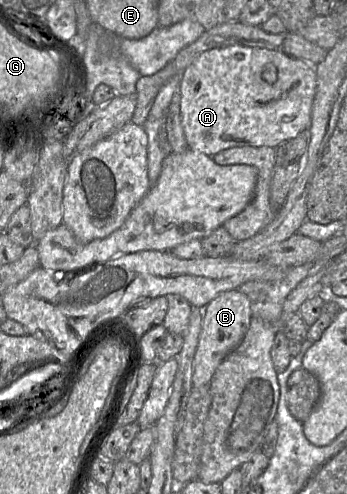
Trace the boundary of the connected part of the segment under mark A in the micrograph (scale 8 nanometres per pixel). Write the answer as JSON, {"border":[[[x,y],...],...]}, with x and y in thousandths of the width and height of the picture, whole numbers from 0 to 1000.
{"border":[[[695,91],[591,103],[519,152],[519,235],[545,300],[597,316],[671,298],[795,300],[888,267],[911,176],[908,134],[810,103]]]}

